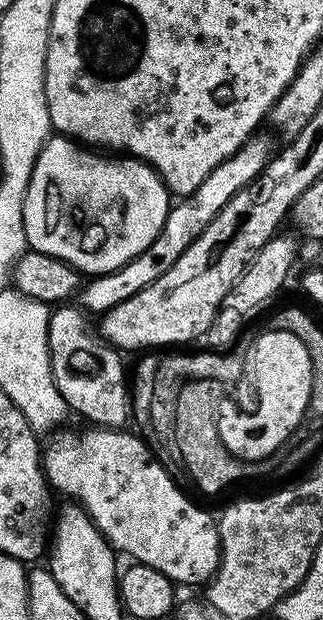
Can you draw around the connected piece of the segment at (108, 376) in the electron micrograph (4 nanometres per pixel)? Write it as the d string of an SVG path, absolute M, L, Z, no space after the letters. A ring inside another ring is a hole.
M61 305L49 316L49 356L55 385L69 406L70 412L90 419L90 424L110 429L121 429L131 419L131 391L127 386L127 367L121 364L122 352L109 346L91 324L90 316L76 305Z

